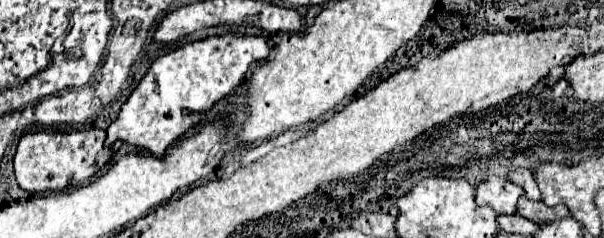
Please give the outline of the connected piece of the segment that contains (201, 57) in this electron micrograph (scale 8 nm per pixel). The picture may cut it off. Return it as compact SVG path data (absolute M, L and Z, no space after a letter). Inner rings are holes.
M215 35L203 41L183 45L161 59L157 59L127 103L121 107L119 117L107 129L107 147L119 139L137 149L143 149L155 157L163 157L167 149L191 127L203 121L205 113L229 95L243 79L251 63L269 57L269 45L263 37L239 37L239 35ZM183 109L195 111L183 117Z

